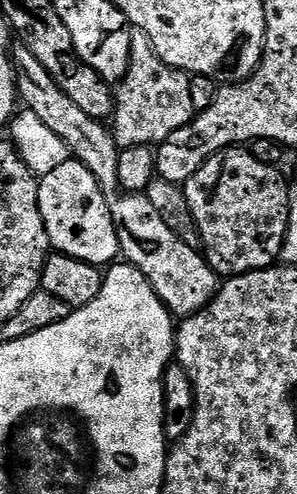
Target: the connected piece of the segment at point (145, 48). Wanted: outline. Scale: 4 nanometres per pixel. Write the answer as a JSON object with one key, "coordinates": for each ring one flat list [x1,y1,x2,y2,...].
{"coordinates":[[137,30,132,32,132,60,128,72,126,77,120,80,114,94,116,110,110,119,110,130,119,148,130,145,152,147,162,144,166,137,170,137,170,133,182,129,198,114,190,97,188,72,166,65,166,61,162,61,162,57,154,53,150,37]]}

